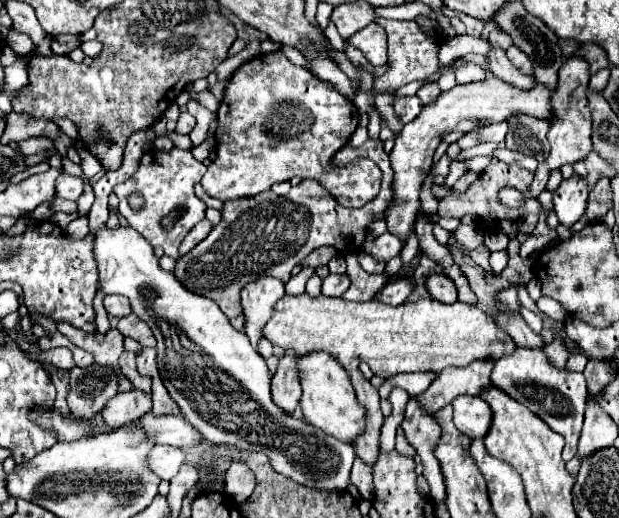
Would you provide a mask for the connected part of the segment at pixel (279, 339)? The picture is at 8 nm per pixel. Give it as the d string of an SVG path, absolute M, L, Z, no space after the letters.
M284 295L276 303L270 321L264 325L264 337L284 351L296 351L296 357L310 351L328 351L348 371L356 399L366 409L366 427L364 435L356 439L356 455L368 465L378 459L378 435L384 417L380 411L378 389L362 377L358 369L360 363L366 363L374 375L392 377L408 371L440 373L446 367L468 367L472 361L484 359L494 363L500 355L516 351L512 337L478 307L458 301L446 305L436 299L418 299L390 307L376 299L366 303L350 303L326 295Z

